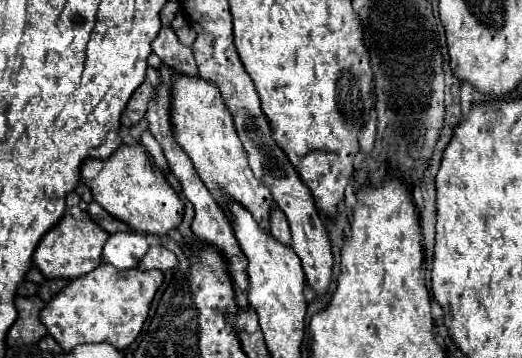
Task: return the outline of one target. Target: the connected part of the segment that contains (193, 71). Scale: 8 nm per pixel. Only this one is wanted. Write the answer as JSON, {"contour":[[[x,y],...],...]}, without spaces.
{"contour":[[[173,26],[161,28],[159,36],[153,40],[153,52],[161,58],[161,62],[175,72],[197,76],[197,64],[193,58],[193,52],[187,52],[187,48],[179,42]]]}

